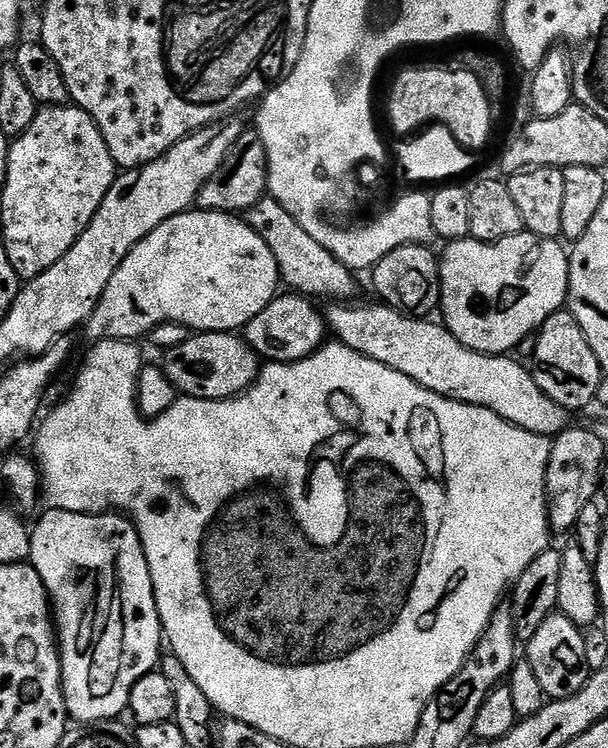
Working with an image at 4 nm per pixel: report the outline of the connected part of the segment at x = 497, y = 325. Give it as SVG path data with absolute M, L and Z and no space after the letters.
M527 230L507 236L501 240L495 240L493 244L485 240L473 240L465 238L463 240L453 240L445 243L444 253L439 253L440 262L440 302L439 311L444 311L442 323L448 331L454 334L454 338L458 338L458 342L462 342L468 348L473 348L475 352L491 352L493 354L508 354L516 348L524 339L531 337L546 322L546 318L550 318L550 314L561 311L565 307L568 298L568 258L569 253L566 251L565 245L559 239L549 238L546 236L535 236Z

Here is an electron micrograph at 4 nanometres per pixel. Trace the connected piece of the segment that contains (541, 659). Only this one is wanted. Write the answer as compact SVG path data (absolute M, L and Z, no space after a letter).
M557 610L548 615L546 622L538 626L534 638L526 642L526 658L530 666L534 666L534 674L537 675L538 683L548 700L568 698L570 694L576 694L578 690L582 690L582 686L586 686L590 675L588 648L584 645L584 636L580 632L583 632L581 625Z

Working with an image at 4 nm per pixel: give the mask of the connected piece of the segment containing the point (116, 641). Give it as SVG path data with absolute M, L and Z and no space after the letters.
M48 508L45 516L30 528L32 541L30 542L30 563L38 570L42 582L48 591L50 607L54 613L54 627L58 633L58 647L60 650L60 673L62 674L62 686L64 687L64 701L69 717L73 721L82 724L93 724L99 720L115 721L115 716L125 715L128 712L130 702L130 690L138 678L157 671L162 660L162 629L160 615L154 598L154 586L150 578L150 566L148 559L141 554L140 535L136 525L123 514L74 514L66 510Z

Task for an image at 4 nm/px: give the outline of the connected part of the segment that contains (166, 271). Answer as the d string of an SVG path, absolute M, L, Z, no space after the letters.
M203 210L179 212L174 218L162 222L162 226L158 226L158 230L150 230L150 234L146 234L146 238L142 238L142 242L138 242L138 246L134 246L134 250L130 250L130 254L126 254L122 266L118 266L118 270L114 270L114 278L110 278L98 306L92 311L92 316L86 322L89 341L130 340L136 342L141 339L139 336L147 337L160 324L184 324L196 334L201 332L235 333L237 330L243 330L250 321L258 318L258 314L262 314L262 310L266 310L266 306L270 306L270 302L275 300L278 295L276 287L281 287L281 284L282 277L276 255L272 253L270 246L266 246L264 239L249 226L247 219L230 212L205 212Z

